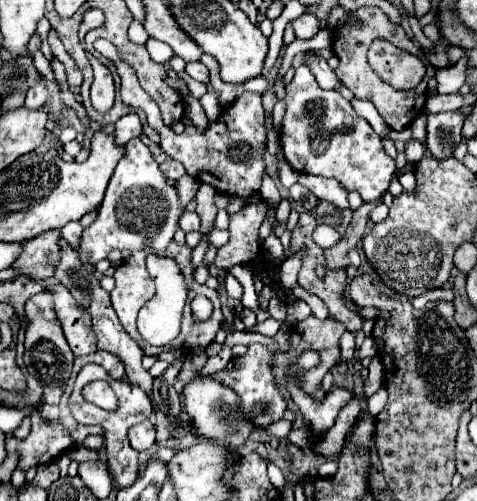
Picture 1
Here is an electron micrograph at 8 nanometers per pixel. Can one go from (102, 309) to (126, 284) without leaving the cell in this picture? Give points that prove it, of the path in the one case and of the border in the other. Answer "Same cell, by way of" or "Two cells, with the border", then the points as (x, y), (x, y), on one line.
Two cells, with the border (110, 292), (113, 307), (123, 329), (139, 344), (144, 355)

